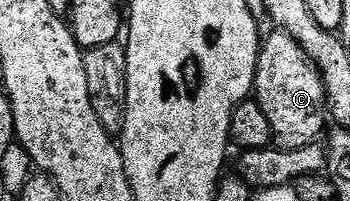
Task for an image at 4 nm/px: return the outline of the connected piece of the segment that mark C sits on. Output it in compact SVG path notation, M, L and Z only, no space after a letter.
M275 29L274 34L265 35L258 51L258 71L254 77L253 93L260 108L264 108L264 116L268 116L268 122L274 133L274 142L279 150L296 150L308 148L319 141L318 138L327 129L328 123L328 101L326 99L326 86L322 83L322 73L314 67L311 60L283 30Z

